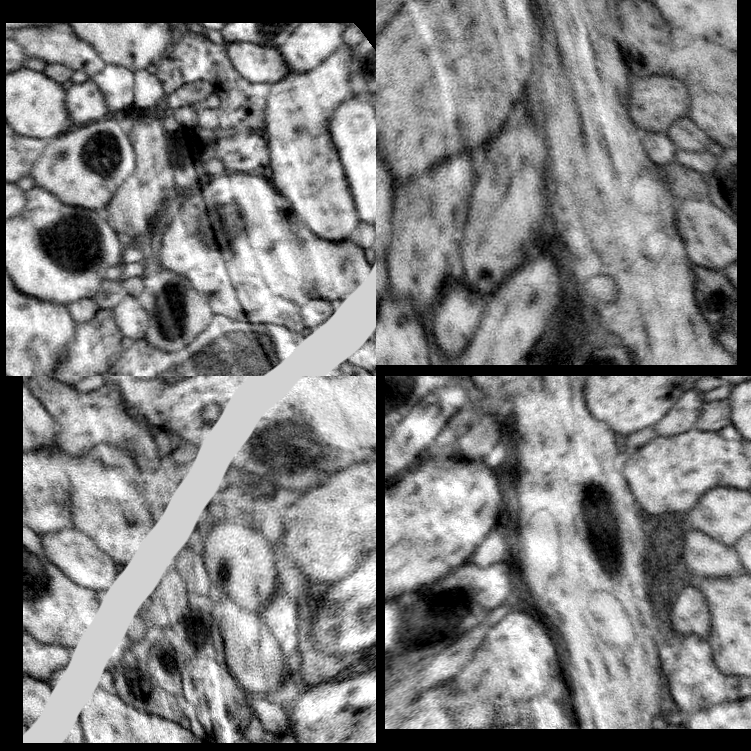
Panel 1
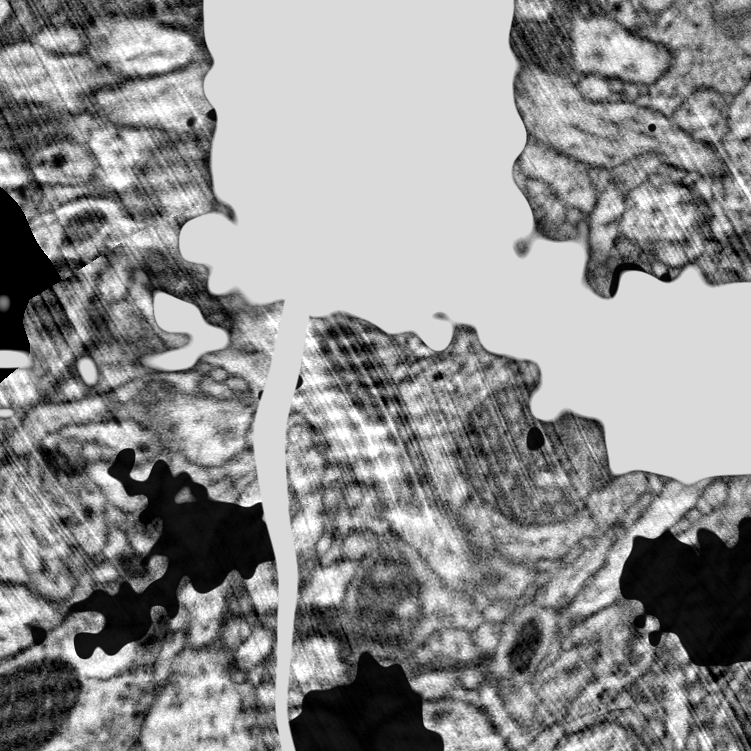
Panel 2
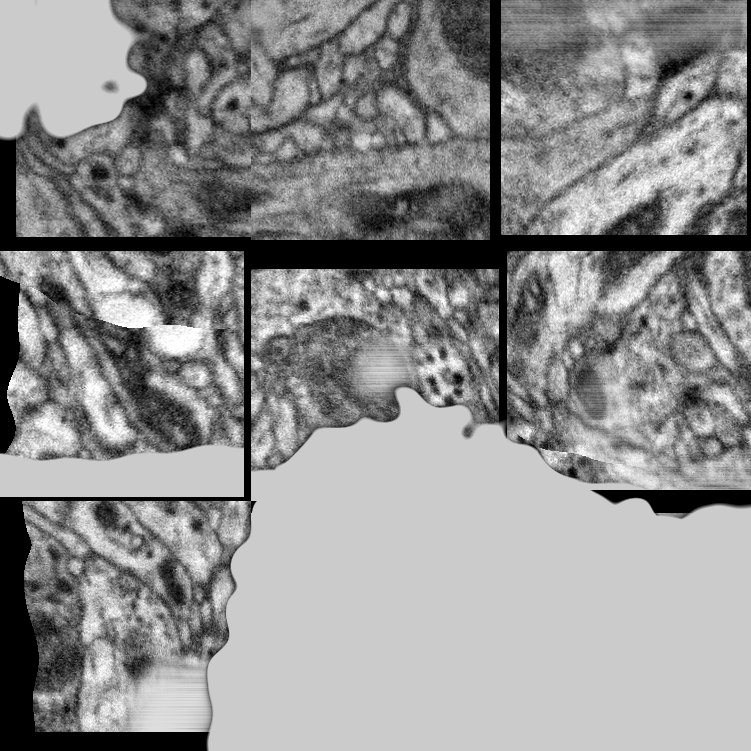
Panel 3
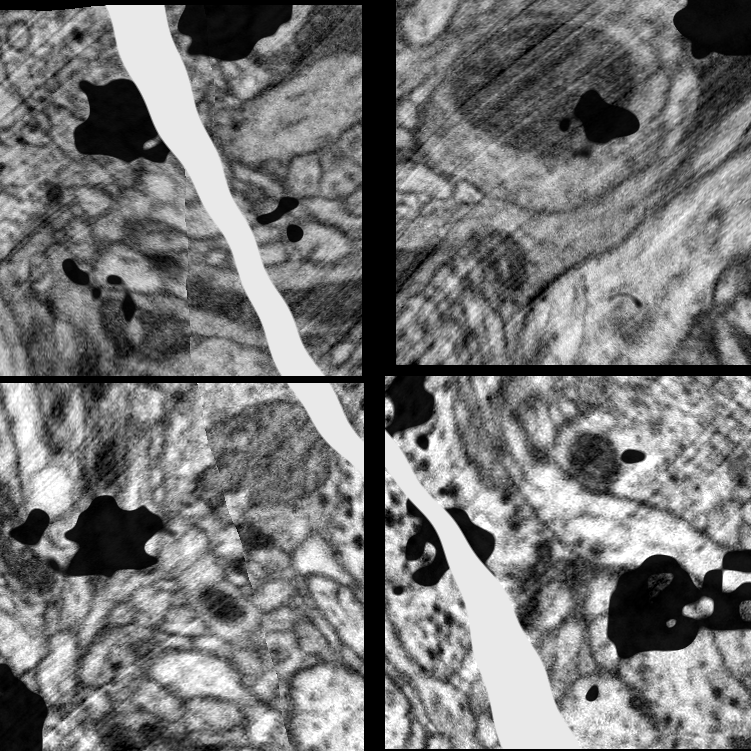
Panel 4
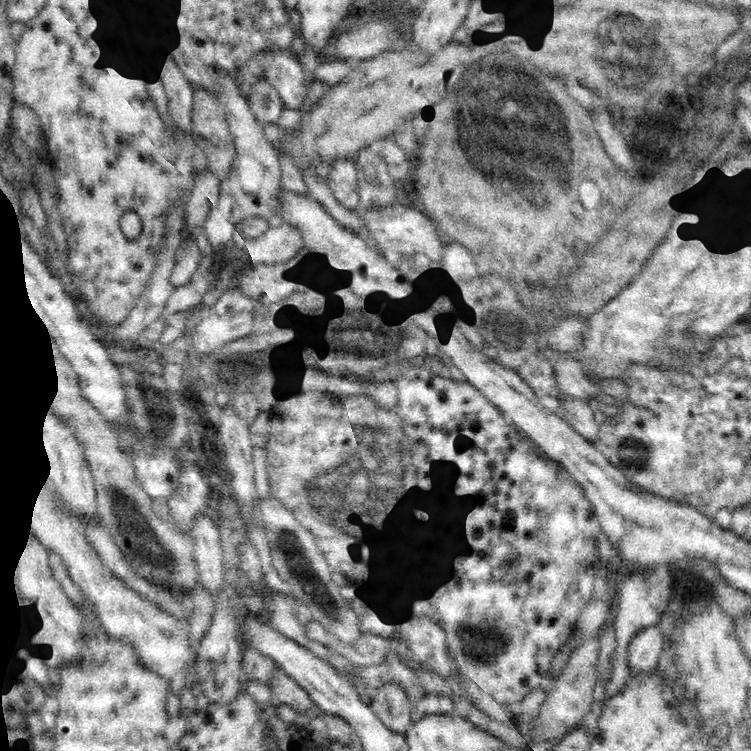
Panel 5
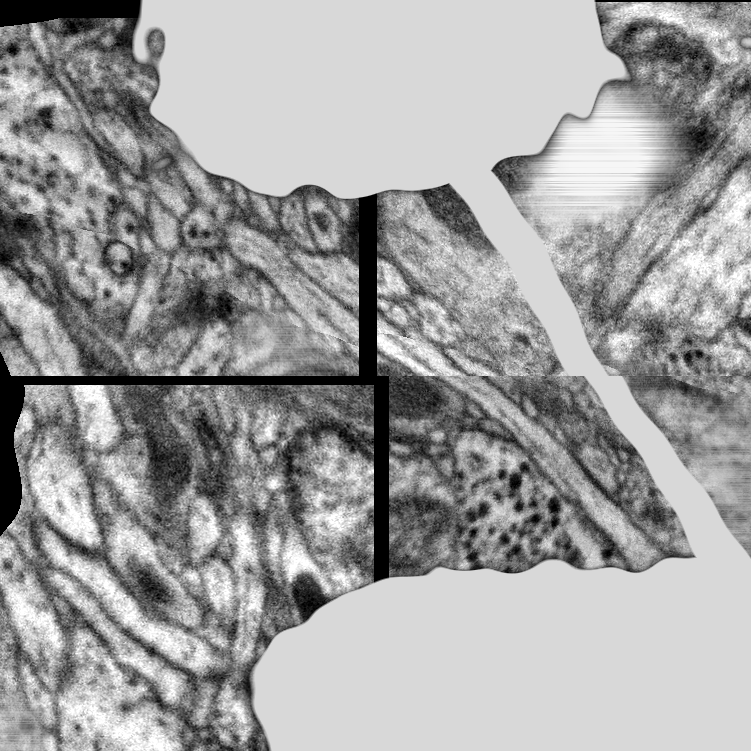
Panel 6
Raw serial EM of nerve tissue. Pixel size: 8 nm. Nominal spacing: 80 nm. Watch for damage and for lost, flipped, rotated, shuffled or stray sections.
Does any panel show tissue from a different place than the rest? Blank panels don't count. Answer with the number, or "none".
1

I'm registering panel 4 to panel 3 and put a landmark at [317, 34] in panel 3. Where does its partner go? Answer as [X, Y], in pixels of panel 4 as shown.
[287, 152]

